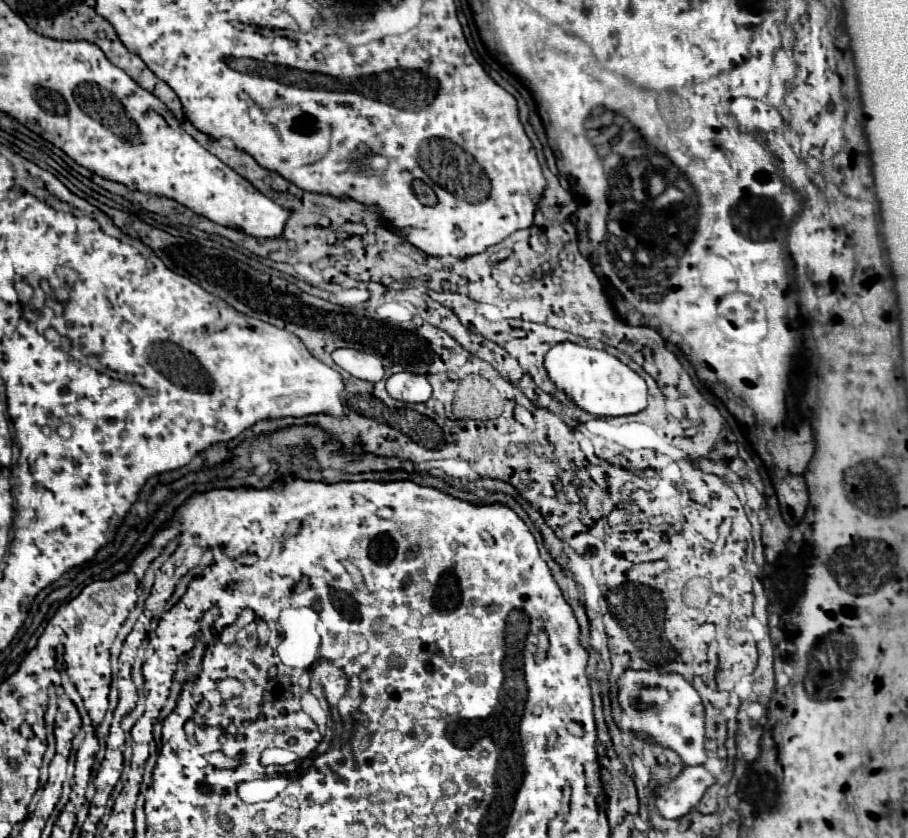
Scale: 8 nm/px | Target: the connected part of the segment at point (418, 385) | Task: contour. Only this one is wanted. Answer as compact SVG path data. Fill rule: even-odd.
M393 374L387 378L385 388L391 398L405 404L419 404L431 398L431 384L415 374Z

